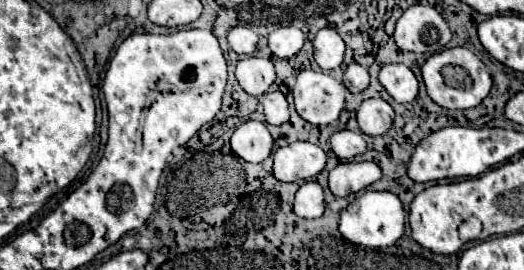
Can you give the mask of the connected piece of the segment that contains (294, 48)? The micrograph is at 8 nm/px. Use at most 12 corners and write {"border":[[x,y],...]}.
{"border":[[284,26],[268,36],[272,54],[290,58],[306,36],[300,28]]}

